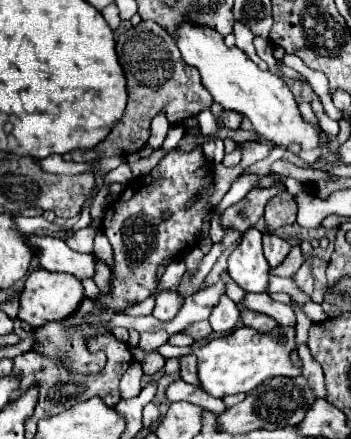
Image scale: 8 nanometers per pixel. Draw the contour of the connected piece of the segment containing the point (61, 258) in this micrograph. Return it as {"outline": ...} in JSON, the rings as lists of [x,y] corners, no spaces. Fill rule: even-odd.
{"outline":[[[32,236],[30,242],[36,248],[44,270],[72,274],[78,280],[94,278],[96,262],[94,262],[92,254],[74,252],[64,240],[50,238],[50,236]]]}

